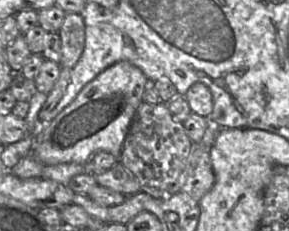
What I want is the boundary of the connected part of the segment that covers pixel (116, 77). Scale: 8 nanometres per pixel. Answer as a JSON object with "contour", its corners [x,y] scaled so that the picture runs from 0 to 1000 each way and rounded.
{"contour":[[[443,264],[370,290],[301,359],[183,519],[135,532],[125,580],[111,584],[107,662],[156,714],[294,710],[339,654],[367,654],[412,684],[450,532],[495,437],[509,351],[498,316]]]}

